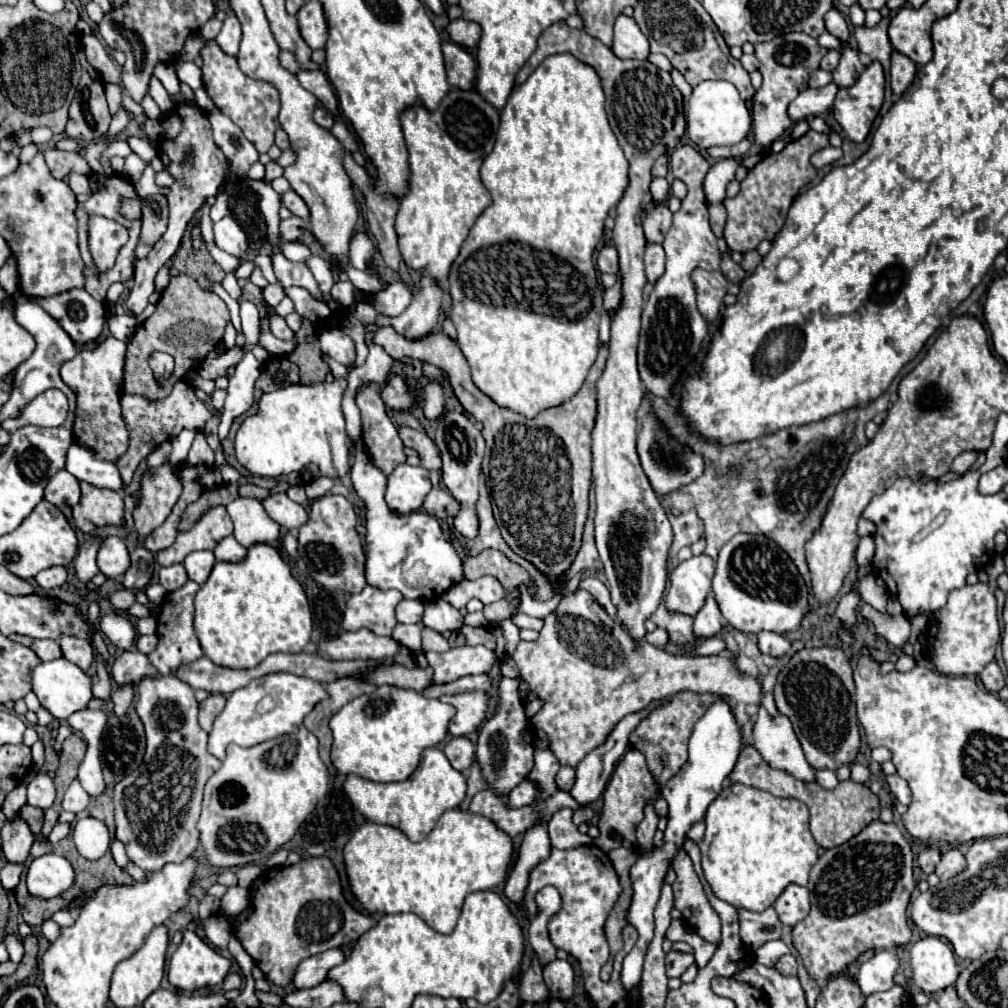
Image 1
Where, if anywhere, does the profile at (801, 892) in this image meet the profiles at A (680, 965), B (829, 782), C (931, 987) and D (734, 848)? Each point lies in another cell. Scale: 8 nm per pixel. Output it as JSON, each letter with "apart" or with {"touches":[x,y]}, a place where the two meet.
{"A":"apart","B":"apart","C":"apart","D":{"touches":[786,887]}}

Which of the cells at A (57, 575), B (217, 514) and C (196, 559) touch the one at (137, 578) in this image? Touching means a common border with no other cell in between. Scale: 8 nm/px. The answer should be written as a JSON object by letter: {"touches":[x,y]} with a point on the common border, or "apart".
{"A":"apart","B":{"touches":[155,560]},"C":"apart"}

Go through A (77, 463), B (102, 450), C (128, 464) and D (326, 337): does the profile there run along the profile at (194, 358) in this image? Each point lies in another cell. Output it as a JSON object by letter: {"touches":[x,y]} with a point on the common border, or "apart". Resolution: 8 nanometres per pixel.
{"A":"apart","B":{"touches":[123,368]},"C":{"touches":[152,400]},"D":"apart"}

